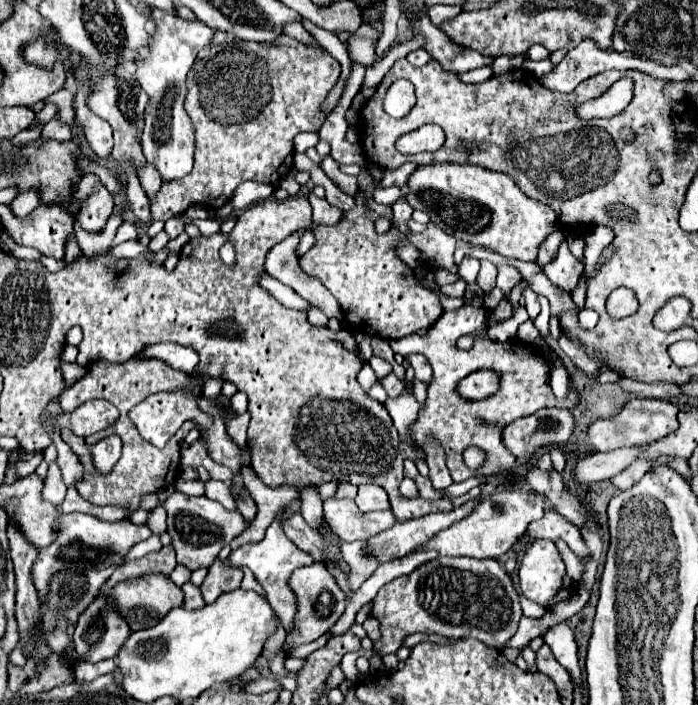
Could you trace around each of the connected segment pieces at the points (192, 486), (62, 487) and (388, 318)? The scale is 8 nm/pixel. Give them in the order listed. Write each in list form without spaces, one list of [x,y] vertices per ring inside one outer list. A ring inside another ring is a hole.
[[[179,479],[175,483],[175,489],[180,492],[186,492],[186,494],[198,496],[198,494],[204,494],[204,483],[201,481]]]
[[[52,462],[50,468],[48,468],[42,496],[50,503],[56,504],[56,506],[60,506],[66,496],[66,484],[62,479],[58,462]]]
[[[357,201],[355,207],[344,212],[342,220],[332,226],[314,222],[312,234],[316,236],[316,244],[300,258],[300,268],[308,275],[320,278],[320,282],[340,302],[350,326],[360,332],[396,340],[418,330],[428,330],[442,314],[440,298],[416,282],[412,269],[396,256],[396,244],[414,244],[423,261],[456,274],[458,265],[453,254],[457,240],[432,224],[428,224],[428,230],[418,234],[402,234],[396,228],[378,234],[374,222],[362,214],[368,209],[364,201]],[[412,274],[413,279],[406,279]]]

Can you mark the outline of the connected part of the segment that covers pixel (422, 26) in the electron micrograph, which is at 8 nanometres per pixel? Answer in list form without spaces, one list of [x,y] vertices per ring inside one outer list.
[[[426,12],[416,14],[416,18],[412,20],[412,32],[414,32],[414,36],[424,38],[422,48],[426,48],[428,54],[446,72],[466,72],[466,70],[488,66],[492,62],[492,58],[486,58],[482,54],[474,54],[474,50],[466,50],[466,48],[462,54],[458,54],[458,50],[454,50],[454,44],[446,38],[446,34],[442,34],[430,22],[430,16]]]

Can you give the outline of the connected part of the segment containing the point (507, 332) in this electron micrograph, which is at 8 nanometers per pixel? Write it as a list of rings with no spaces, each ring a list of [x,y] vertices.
[[[518,306],[516,314],[514,314],[510,320],[504,320],[504,322],[500,322],[500,324],[496,324],[496,326],[490,328],[490,340],[506,342],[506,340],[514,338],[518,326],[520,326],[522,322],[526,322],[526,320],[528,320],[528,312],[526,312],[526,308],[524,308],[524,306]]]

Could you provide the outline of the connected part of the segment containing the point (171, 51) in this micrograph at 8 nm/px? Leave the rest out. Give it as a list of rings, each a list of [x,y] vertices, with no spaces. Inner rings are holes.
[[[152,8],[154,14],[154,36],[150,40],[150,56],[136,62],[136,74],[140,86],[150,96],[144,118],[146,126],[142,132],[142,150],[144,156],[154,168],[160,172],[162,180],[174,180],[192,170],[192,154],[194,154],[194,126],[190,116],[184,110],[186,96],[186,78],[198,52],[204,46],[210,46],[216,28],[206,26],[200,20],[184,20],[164,10]]]

